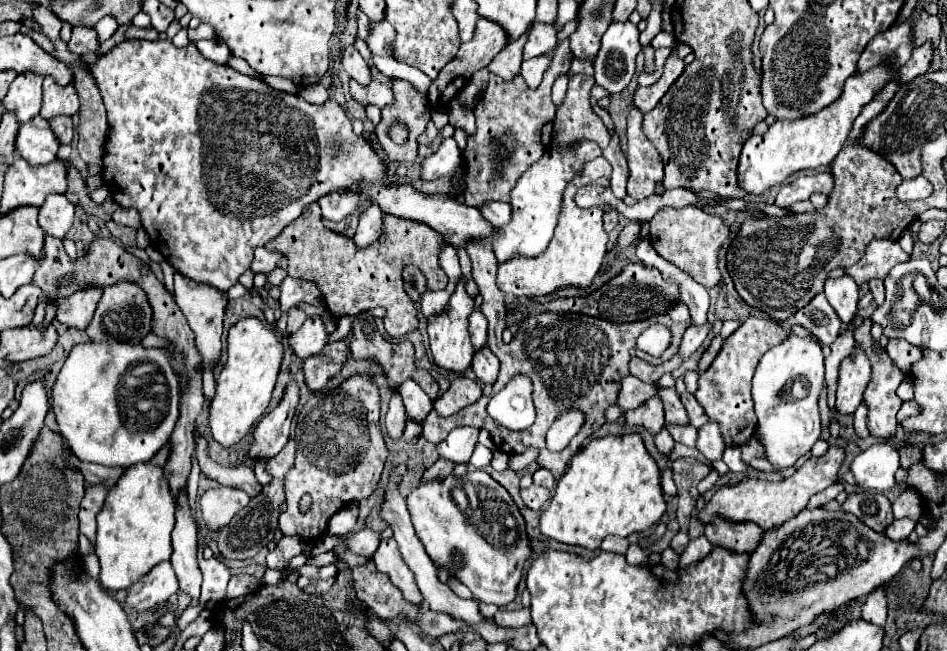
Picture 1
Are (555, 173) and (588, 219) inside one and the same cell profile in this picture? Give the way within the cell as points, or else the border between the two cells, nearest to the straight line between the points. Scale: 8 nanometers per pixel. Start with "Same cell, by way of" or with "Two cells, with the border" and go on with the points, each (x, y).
Two cells, with the border (517, 257), (535, 258), (548, 249), (559, 215), (561, 214), (562, 196), (566, 186), (573, 179), (581, 175), (587, 163), (603, 157)

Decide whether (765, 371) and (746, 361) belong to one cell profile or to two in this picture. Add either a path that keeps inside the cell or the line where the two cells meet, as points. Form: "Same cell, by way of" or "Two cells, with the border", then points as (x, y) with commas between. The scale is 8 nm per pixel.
Two cells, with the border (755, 435), (757, 418), (754, 412), (751, 389), (756, 366), (760, 358), (770, 348), (781, 344), (791, 335)

